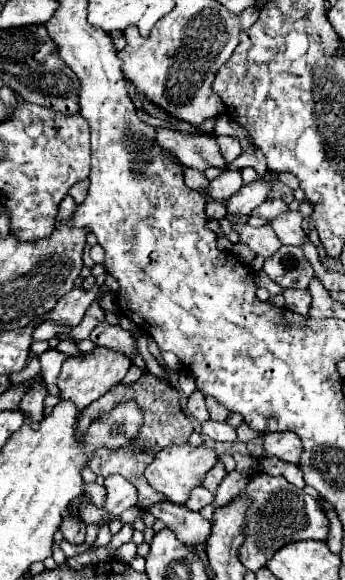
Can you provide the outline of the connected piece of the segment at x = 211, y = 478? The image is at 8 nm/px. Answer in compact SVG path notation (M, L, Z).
M218 462L218 464L206 474L206 480L202 482L202 486L204 486L206 490L210 490L212 494L216 494L216 488L218 488L220 482L224 480L224 476L226 476L226 470L224 470L222 462Z

